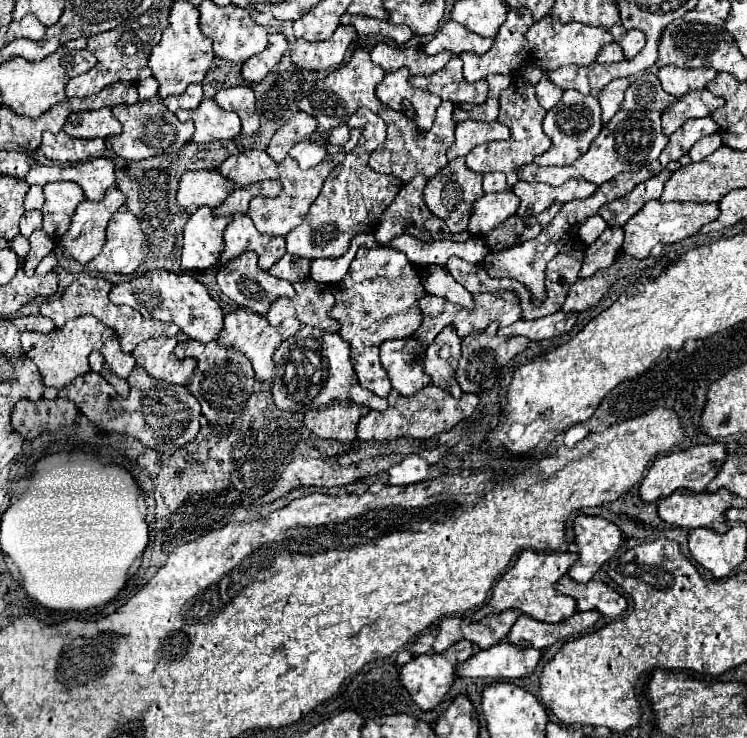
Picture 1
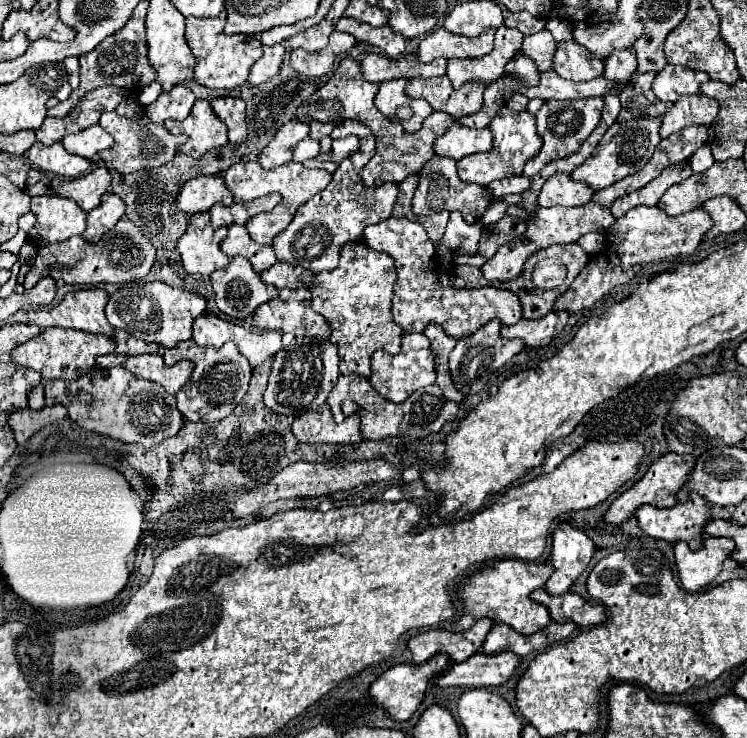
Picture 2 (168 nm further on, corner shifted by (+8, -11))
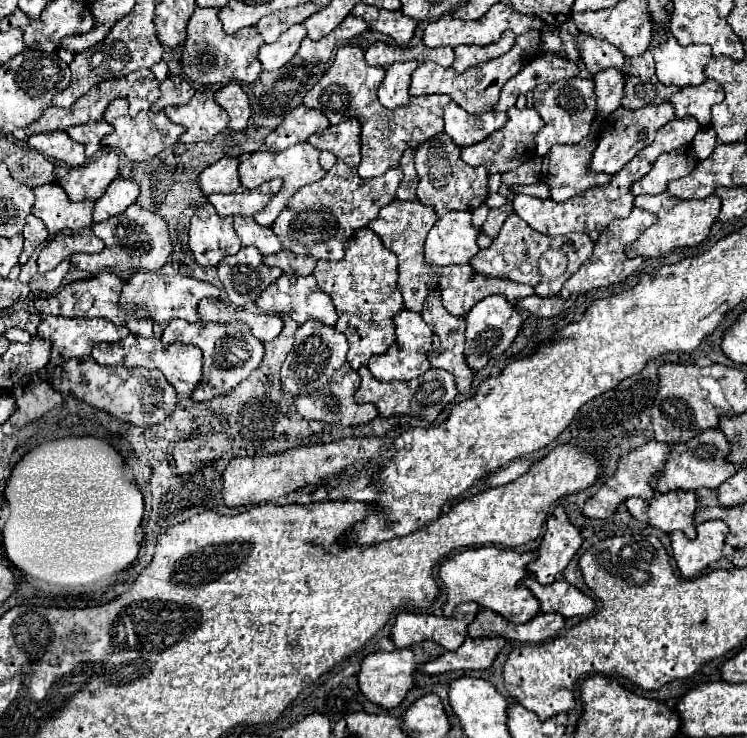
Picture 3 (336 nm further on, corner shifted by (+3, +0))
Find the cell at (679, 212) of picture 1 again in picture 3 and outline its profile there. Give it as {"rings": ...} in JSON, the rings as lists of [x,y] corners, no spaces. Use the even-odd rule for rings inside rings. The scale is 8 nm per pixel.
{"rings":[[[662,192],[662,194],[656,194],[656,196],[636,196],[634,206],[656,214],[658,222],[654,226],[650,226],[648,230],[644,230],[636,238],[636,242],[630,244],[626,254],[630,258],[636,258],[636,256],[656,258],[656,256],[662,256],[664,252],[674,250],[674,248],[698,246],[708,236],[710,226],[718,218],[722,200],[716,194],[710,194],[708,198],[702,198],[702,200],[680,200],[680,198],[676,198],[676,196],[668,194],[668,192]]]}

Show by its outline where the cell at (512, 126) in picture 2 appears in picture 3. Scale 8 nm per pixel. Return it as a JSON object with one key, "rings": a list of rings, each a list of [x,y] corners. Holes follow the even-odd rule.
{"rings":[[[510,108],[508,110],[508,122],[504,128],[492,132],[490,136],[486,136],[482,142],[472,144],[462,148],[460,158],[468,164],[468,166],[484,166],[490,174],[494,172],[510,172],[518,166],[522,166],[524,162],[528,162],[530,158],[534,158],[534,136],[536,132],[542,128],[542,118],[534,108]]]}

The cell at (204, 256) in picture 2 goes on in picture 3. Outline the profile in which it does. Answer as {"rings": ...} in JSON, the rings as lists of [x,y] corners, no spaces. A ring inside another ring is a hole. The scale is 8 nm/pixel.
{"rings":[[[212,204],[198,206],[190,222],[190,252],[202,266],[218,266],[218,262],[242,248],[232,228],[232,218],[220,218]]]}

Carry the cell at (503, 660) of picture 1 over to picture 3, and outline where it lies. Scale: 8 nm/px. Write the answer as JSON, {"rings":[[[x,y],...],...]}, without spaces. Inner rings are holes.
{"rings":[[[500,636],[494,638],[466,638],[464,644],[454,652],[444,652],[438,658],[418,664],[420,672],[442,674],[450,670],[486,670],[492,666],[496,654],[504,648],[506,640]]]}

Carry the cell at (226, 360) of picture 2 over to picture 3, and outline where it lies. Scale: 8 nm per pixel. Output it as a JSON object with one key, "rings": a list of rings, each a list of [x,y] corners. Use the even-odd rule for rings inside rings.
{"rings":[[[170,320],[170,324],[164,328],[162,340],[166,344],[172,342],[186,342],[186,344],[194,344],[202,350],[204,354],[204,374],[202,374],[202,384],[194,390],[192,400],[196,402],[204,402],[204,400],[212,400],[216,396],[222,396],[226,392],[230,392],[234,386],[238,386],[246,376],[250,376],[250,372],[254,368],[258,368],[262,354],[264,354],[264,344],[252,336],[250,328],[242,322],[228,322],[228,324],[220,324],[220,322],[186,322],[186,320]]]}

